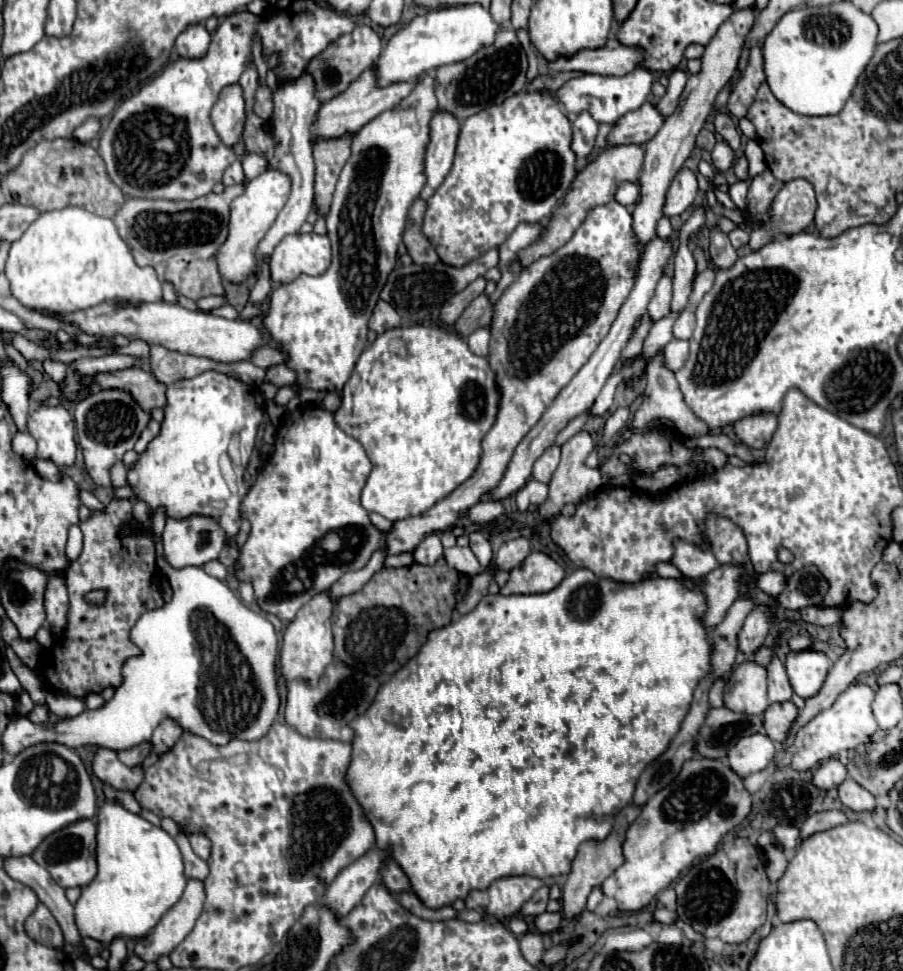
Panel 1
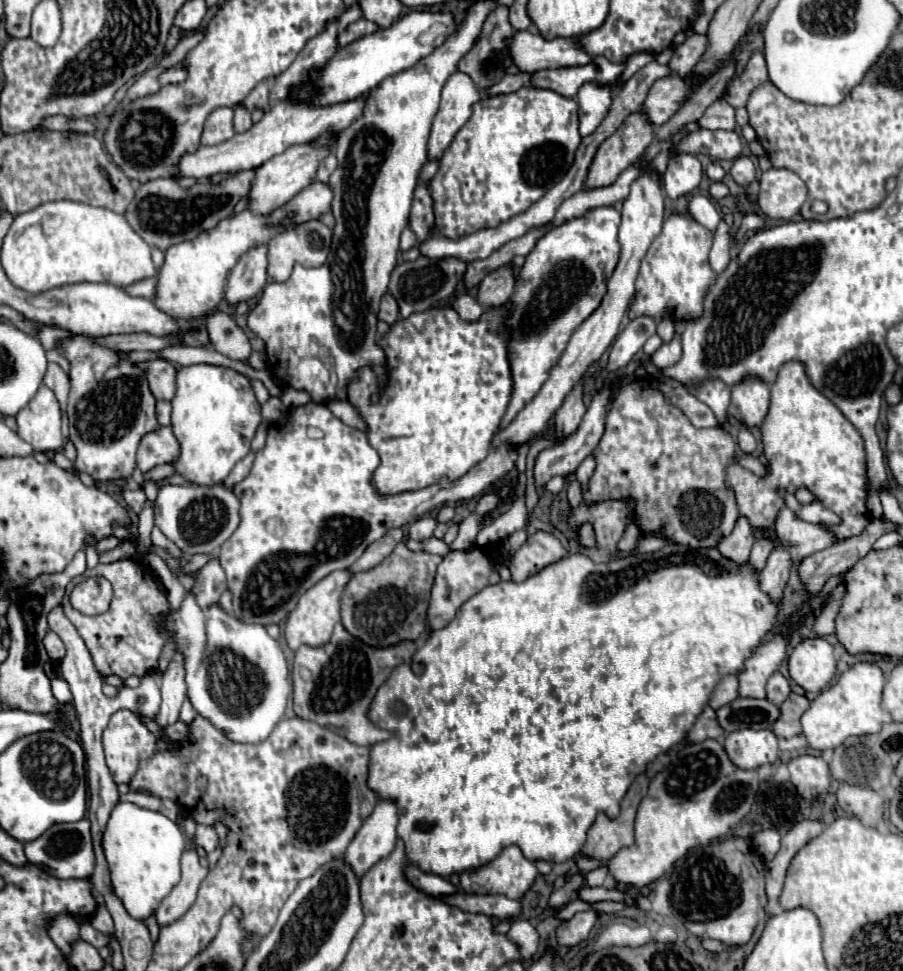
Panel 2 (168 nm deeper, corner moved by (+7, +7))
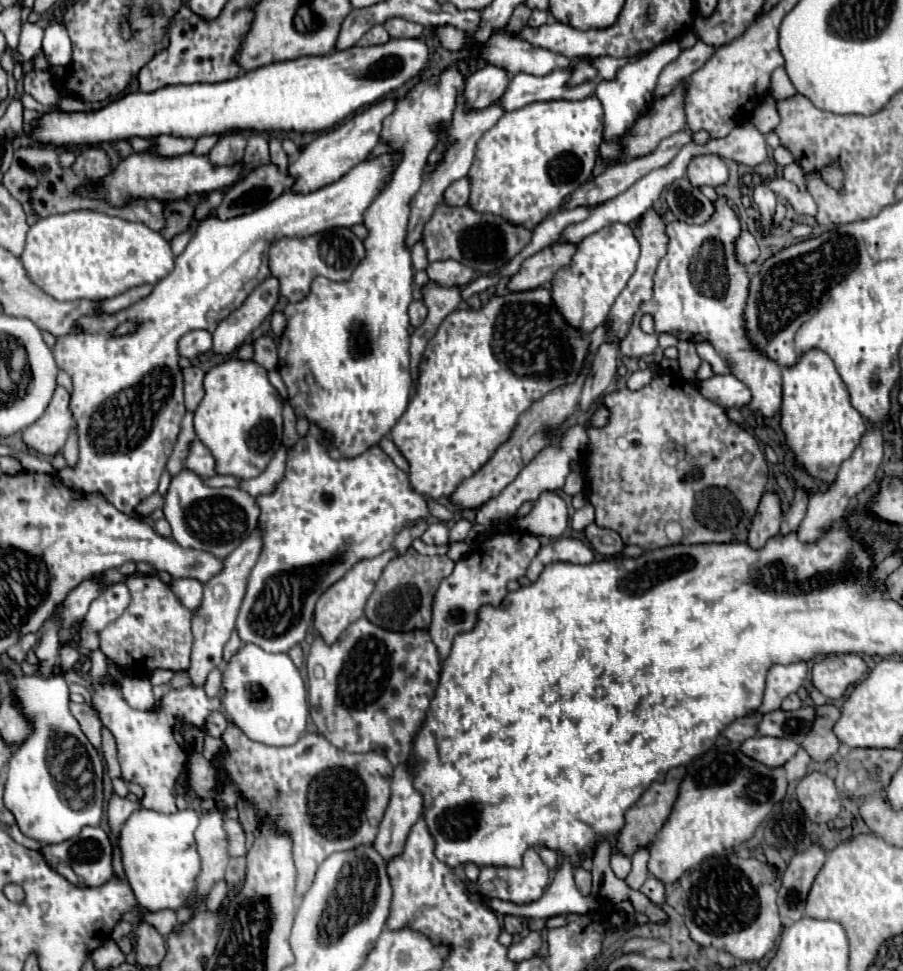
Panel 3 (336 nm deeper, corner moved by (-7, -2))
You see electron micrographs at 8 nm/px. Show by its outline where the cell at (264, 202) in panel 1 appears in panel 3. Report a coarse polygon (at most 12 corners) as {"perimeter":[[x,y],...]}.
{"perimeter":[[400,98],[314,138],[288,166],[314,192],[366,160]]}

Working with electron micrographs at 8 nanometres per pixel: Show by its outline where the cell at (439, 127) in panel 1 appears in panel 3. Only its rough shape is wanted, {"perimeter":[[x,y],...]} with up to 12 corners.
{"perimeter":[[484,66],[466,80],[468,106],[490,106],[504,94],[508,74]]}

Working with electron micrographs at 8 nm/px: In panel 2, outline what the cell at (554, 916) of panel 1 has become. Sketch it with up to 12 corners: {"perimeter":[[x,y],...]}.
{"perimeter":[[574,875],[564,887],[552,891],[550,909],[560,909],[572,893],[584,883],[582,875]]}

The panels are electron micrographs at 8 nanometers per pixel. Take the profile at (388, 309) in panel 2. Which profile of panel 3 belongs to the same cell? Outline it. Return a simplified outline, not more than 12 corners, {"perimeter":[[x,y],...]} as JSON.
{"perimeter":[[424,302],[410,304],[410,324],[418,328],[426,320]]}

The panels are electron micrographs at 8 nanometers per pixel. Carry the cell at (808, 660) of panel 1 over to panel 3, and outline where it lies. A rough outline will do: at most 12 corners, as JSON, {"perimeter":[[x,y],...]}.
{"perimeter":[[858,654],[814,662],[812,682],[826,698],[842,698],[868,672]]}

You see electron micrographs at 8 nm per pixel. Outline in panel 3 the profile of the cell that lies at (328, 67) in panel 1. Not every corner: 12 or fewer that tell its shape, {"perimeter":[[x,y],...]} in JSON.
{"perimeter":[[384,26],[370,28],[360,46],[386,44],[390,40]]}

